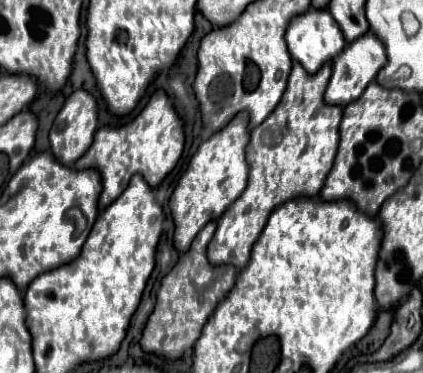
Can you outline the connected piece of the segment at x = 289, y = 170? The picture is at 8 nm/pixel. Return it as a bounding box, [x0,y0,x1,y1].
[207,62,343,268]

